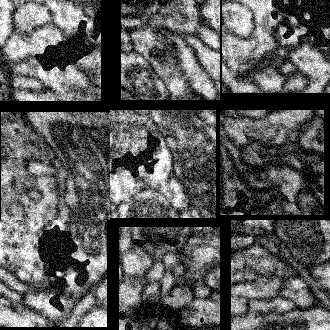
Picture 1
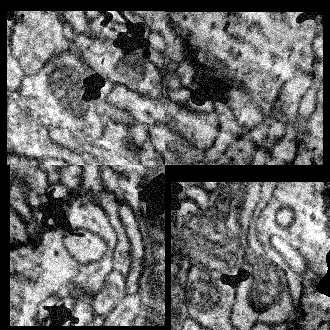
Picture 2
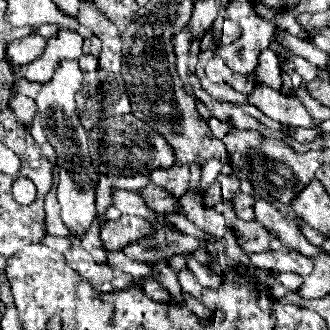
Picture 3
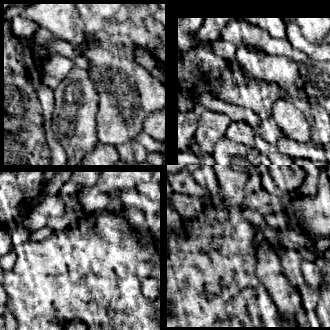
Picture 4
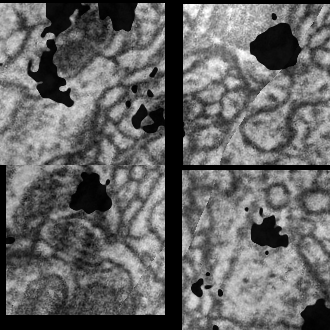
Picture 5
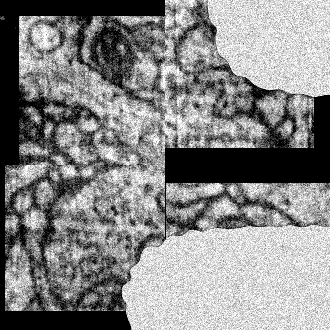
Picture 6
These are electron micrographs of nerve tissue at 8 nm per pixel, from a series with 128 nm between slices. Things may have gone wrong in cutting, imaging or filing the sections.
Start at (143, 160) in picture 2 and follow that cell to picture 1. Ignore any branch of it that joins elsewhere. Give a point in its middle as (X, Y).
(173, 189)

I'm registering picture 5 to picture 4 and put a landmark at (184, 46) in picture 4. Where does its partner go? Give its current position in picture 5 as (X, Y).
(29, 133)

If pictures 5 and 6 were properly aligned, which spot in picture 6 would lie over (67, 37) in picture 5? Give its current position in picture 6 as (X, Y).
(128, 53)

